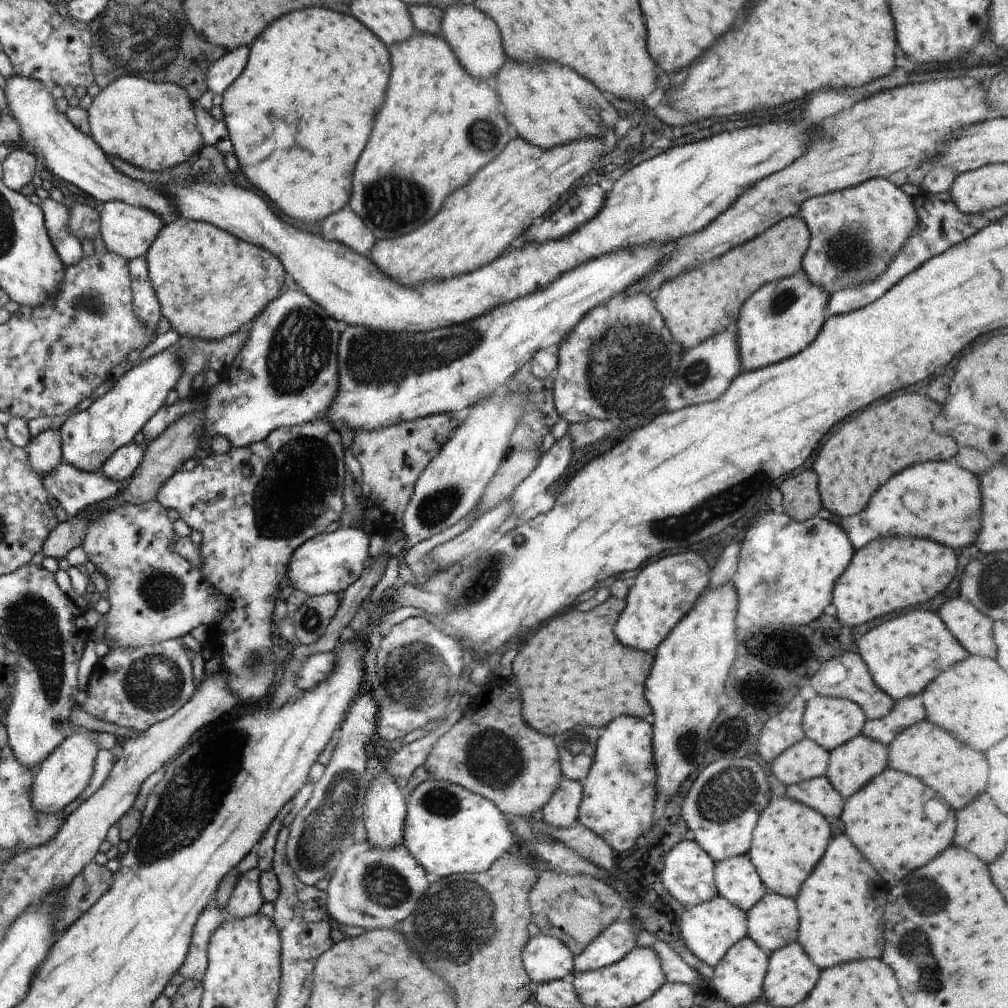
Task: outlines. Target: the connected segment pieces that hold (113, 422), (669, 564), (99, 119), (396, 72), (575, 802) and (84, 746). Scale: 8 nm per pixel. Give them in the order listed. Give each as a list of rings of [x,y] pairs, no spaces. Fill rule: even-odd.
[[[174,347],[138,362],[113,383],[112,388],[91,406],[66,418],[60,430],[62,460],[80,472],[98,472],[119,448],[132,442],[165,404],[168,392],[180,381],[182,362]]]
[[[696,552],[662,556],[644,566],[630,581],[624,610],[616,621],[616,636],[622,644],[655,654],[669,632],[694,608],[698,598],[709,588],[708,564]]]
[[[120,76],[120,80],[108,84],[92,100],[92,105],[87,110],[90,136],[110,156],[117,156],[150,172],[168,170],[168,168],[184,164],[184,161],[188,160],[194,152],[198,152],[204,143],[203,136],[197,127],[193,105],[194,102],[180,85],[149,81],[139,76]]]
[[[415,32],[408,41],[403,43],[393,44],[388,47],[388,52],[391,55],[392,74],[390,74],[390,82],[388,82],[388,90],[386,90],[386,100],[382,110],[378,112],[376,120],[374,120],[374,128],[370,134],[370,140],[356,164],[354,170],[354,190],[352,190],[352,200],[349,200],[349,207],[352,212],[362,219],[362,222],[372,230],[375,240],[396,238],[396,236],[404,236],[416,228],[420,228],[422,224],[426,224],[430,218],[434,218],[434,214],[440,210],[440,200],[444,200],[454,188],[464,186],[482,166],[486,166],[496,154],[500,154],[502,149],[510,142],[510,134],[508,133],[508,122],[505,114],[502,112],[502,106],[499,96],[495,94],[484,80],[476,80],[472,78],[462,63],[456,58],[450,45],[443,37],[434,36]]]
[[[563,776],[556,792],[542,807],[544,822],[552,828],[569,829],[577,820],[582,798],[582,783]]]
[[[68,728],[70,736],[62,744],[60,748],[56,748],[54,752],[46,760],[44,764],[35,773],[34,782],[34,803],[37,809],[44,814],[58,814],[70,802],[74,802],[84,788],[88,786],[92,772],[94,772],[94,762],[99,752],[99,744],[96,744],[96,733],[86,728]]]

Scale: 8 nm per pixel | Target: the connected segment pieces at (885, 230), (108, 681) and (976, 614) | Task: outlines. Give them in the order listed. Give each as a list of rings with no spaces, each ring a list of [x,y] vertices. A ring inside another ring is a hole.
[[[887,177],[871,178],[852,188],[807,198],[801,206],[798,216],[806,223],[810,234],[808,250],[802,257],[802,269],[812,284],[824,288],[829,295],[876,282],[876,278],[884,274],[888,264],[902,250],[904,242],[912,236],[918,224],[912,198],[901,187],[888,181]]]
[[[177,639],[164,640],[138,648],[123,649],[122,646],[116,645],[110,649],[108,654],[99,658],[94,666],[88,682],[86,702],[82,708],[98,720],[118,724],[128,730],[144,732],[153,724],[174,716],[194,696],[196,688],[190,662],[190,652],[183,644],[178,643]]]
[[[960,596],[950,598],[937,611],[946,628],[970,655],[995,659],[997,646],[993,639],[994,620],[981,613],[972,602]]]

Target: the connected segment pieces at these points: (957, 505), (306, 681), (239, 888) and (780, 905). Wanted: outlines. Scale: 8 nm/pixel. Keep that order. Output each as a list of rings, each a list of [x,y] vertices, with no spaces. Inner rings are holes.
[[[954,460],[928,461],[898,472],[886,484],[882,484],[872,496],[868,504],[854,516],[842,518],[828,512],[824,507],[817,514],[822,520],[834,522],[848,536],[855,550],[868,544],[870,540],[885,537],[925,538],[954,548],[961,553],[973,553],[978,530],[982,528],[982,492],[977,475],[962,468]],[[904,494],[918,494],[924,498],[924,512],[912,514],[904,504]]]
[[[335,651],[328,654],[314,654],[302,664],[294,684],[304,692],[316,690],[322,682],[326,682],[332,676],[334,668],[336,668]]]
[[[258,867],[242,873],[226,904],[225,911],[230,917],[246,918],[246,916],[256,916],[260,912],[265,903],[258,884],[260,873]]]
[[[767,892],[748,910],[747,931],[747,937],[768,955],[797,942],[799,912],[795,899]]]

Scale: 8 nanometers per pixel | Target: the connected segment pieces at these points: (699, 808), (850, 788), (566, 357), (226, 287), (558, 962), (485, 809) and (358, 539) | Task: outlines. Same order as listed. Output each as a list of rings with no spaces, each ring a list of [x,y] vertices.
[[[736,758],[712,762],[694,780],[682,804],[682,818],[714,862],[746,855],[750,850],[757,820],[773,795],[766,778],[767,774],[754,760]]]
[[[860,734],[829,751],[830,758],[825,775],[836,792],[839,792],[843,799],[847,799],[887,768],[888,751],[889,747]]]
[[[638,289],[632,296],[618,293],[587,312],[559,344],[557,368],[553,375],[553,397],[556,412],[569,425],[606,420],[620,416],[622,412],[644,412],[656,400],[660,400],[666,386],[675,382],[684,349],[672,340],[668,326],[664,324],[664,318],[653,300]]]
[[[179,216],[175,221],[166,223],[158,233],[156,240],[152,243],[150,250],[147,252],[146,264],[148,264],[148,278],[154,288],[154,294],[158,299],[161,313],[164,318],[170,322],[171,328],[181,336],[187,336],[188,338],[199,338],[200,340],[222,340],[227,336],[236,334],[236,330],[250,322],[258,312],[262,312],[266,306],[268,306],[272,300],[281,295],[282,285],[284,284],[284,266],[272,252],[264,250],[261,246],[248,244],[246,241],[236,238],[233,234],[214,226],[213,224],[192,220],[186,217]]]
[[[542,933],[531,936],[521,952],[521,958],[534,986],[569,979],[574,970],[574,956],[568,947],[557,938]]]
[[[428,778],[409,796],[403,845],[427,873],[442,878],[460,872],[483,873],[495,860],[518,846],[518,838],[508,829],[509,821],[487,798],[464,787]]]
[[[352,526],[341,527],[331,533],[317,534],[292,554],[285,582],[291,583],[294,589],[309,596],[344,592],[344,589],[356,582],[362,574],[364,564],[370,558],[368,546],[370,546],[368,534],[363,529]]]

